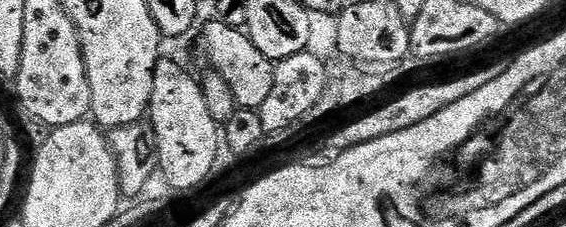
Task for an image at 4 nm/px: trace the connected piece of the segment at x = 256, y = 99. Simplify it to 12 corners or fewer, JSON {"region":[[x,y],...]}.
{"region":[[218,19],[203,29],[214,76],[236,106],[259,110],[276,62],[251,36]]}

